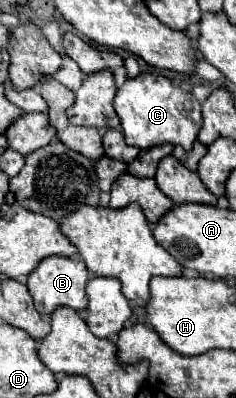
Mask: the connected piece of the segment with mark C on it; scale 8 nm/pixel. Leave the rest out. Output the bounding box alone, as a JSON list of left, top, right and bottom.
[114,72,202,150]

